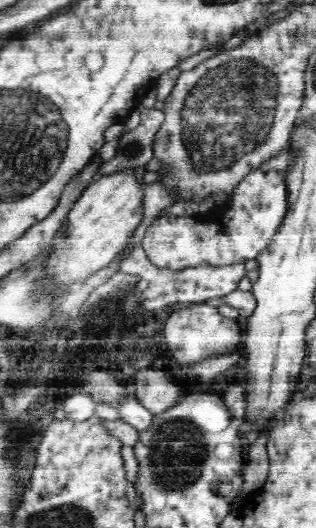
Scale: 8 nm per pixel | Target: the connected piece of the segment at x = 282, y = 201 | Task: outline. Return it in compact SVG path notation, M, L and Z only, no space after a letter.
M293 139L287 147L284 147L278 155L272 156L263 162L261 166L253 169L235 187L230 196L231 206L223 214L221 221L210 222L199 216L175 216L163 215L157 217L146 228L142 239L142 247L149 257L149 261L159 268L170 268L171 270L185 270L193 266L231 266L237 262L245 263L247 260L255 259L270 245L271 238L278 233L282 222L289 212L289 172L297 164L297 149L293 146Z

